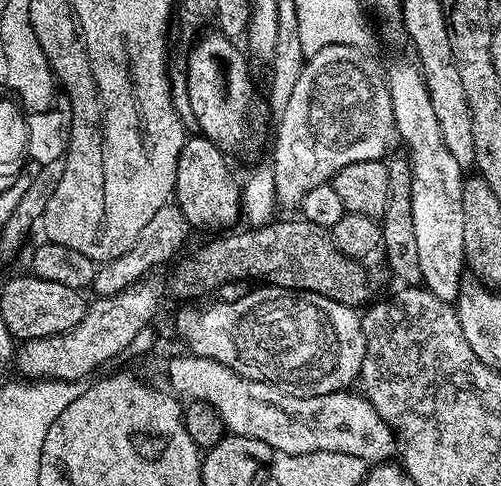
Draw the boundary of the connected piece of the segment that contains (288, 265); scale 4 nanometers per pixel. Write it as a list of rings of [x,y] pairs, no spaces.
[[[301,216],[294,217],[288,222],[275,220],[266,226],[243,228],[240,234],[227,232],[212,237],[215,238],[212,242],[178,259],[180,262],[171,270],[169,294],[171,290],[172,296],[183,302],[179,304],[187,304],[190,298],[203,298],[210,290],[219,290],[230,282],[239,282],[242,278],[263,278],[259,280],[268,286],[313,292],[329,300],[337,300],[337,304],[362,307],[371,294],[367,274],[363,271],[364,263],[341,253],[334,246],[328,227],[309,224]]]

